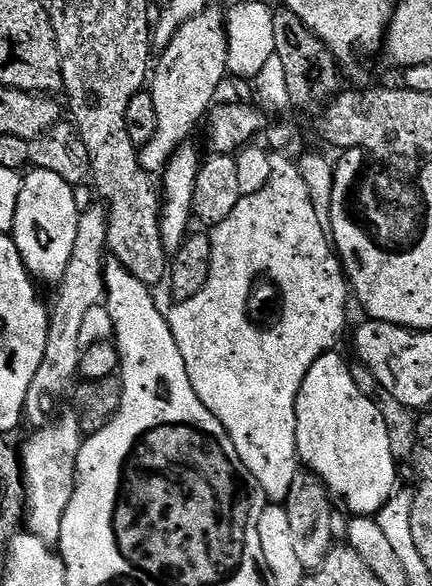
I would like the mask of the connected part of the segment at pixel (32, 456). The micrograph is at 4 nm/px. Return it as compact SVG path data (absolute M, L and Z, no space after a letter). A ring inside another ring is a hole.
M72 411L63 413L54 416L48 423L34 428L33 434L26 439L25 446L20 446L19 449L21 475L25 478L23 521L28 532L50 543L61 540L63 515L73 498L73 490L77 483L77 456L83 440L76 413Z

